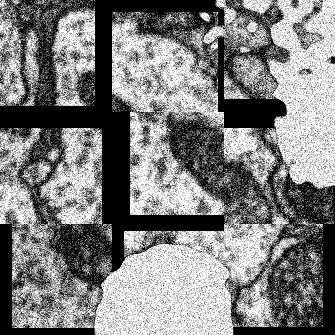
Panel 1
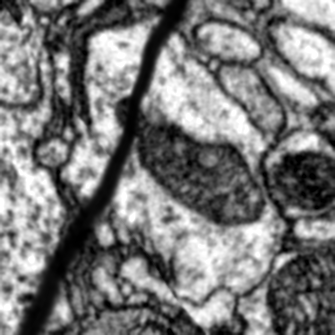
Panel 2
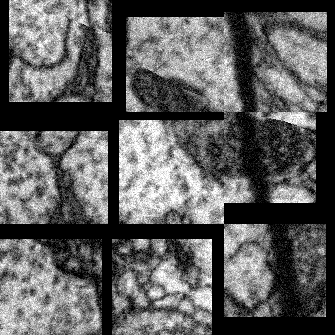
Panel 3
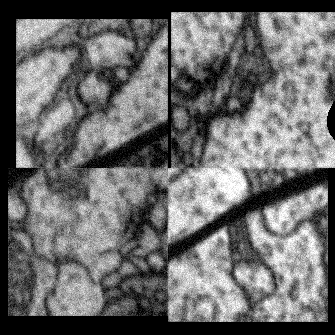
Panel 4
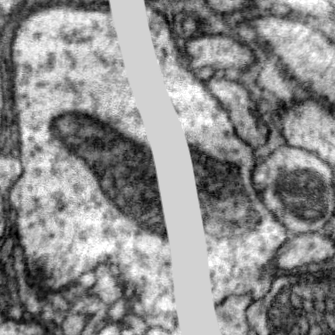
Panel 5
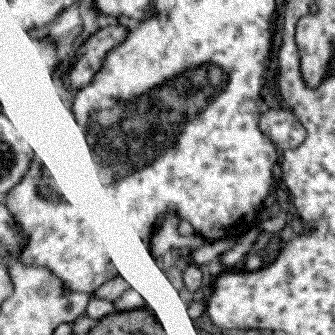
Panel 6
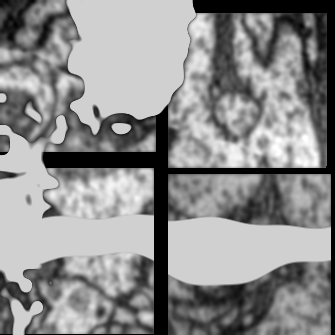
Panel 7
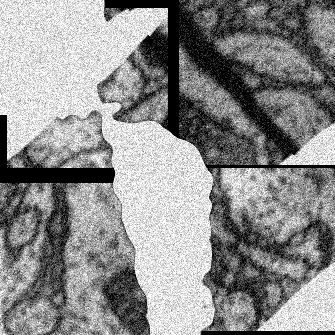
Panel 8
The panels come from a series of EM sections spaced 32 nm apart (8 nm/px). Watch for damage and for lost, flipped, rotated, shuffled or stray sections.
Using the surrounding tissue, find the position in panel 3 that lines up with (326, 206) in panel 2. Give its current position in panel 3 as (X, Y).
(294, 171)

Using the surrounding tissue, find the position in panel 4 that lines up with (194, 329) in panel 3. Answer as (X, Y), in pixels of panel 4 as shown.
(118, 291)

